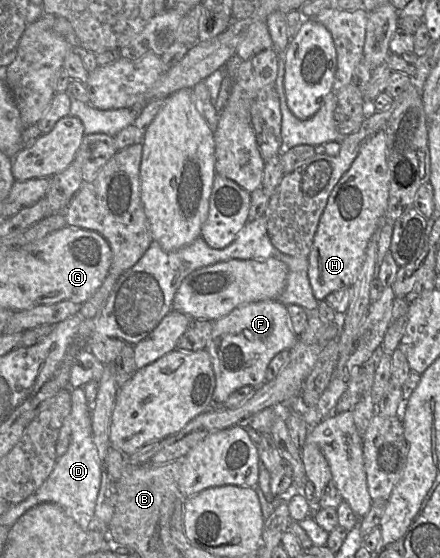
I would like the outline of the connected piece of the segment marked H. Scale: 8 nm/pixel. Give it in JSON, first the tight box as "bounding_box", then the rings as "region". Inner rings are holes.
{"bounding_box":[308,131,389,300],"region":[[[378,131],[360,149],[350,169],[332,190],[320,218],[308,259],[308,278],[314,297],[318,300],[332,292],[350,289],[356,282],[365,261],[367,247],[387,210],[389,197],[389,169],[386,160],[387,146],[384,131]]]}

